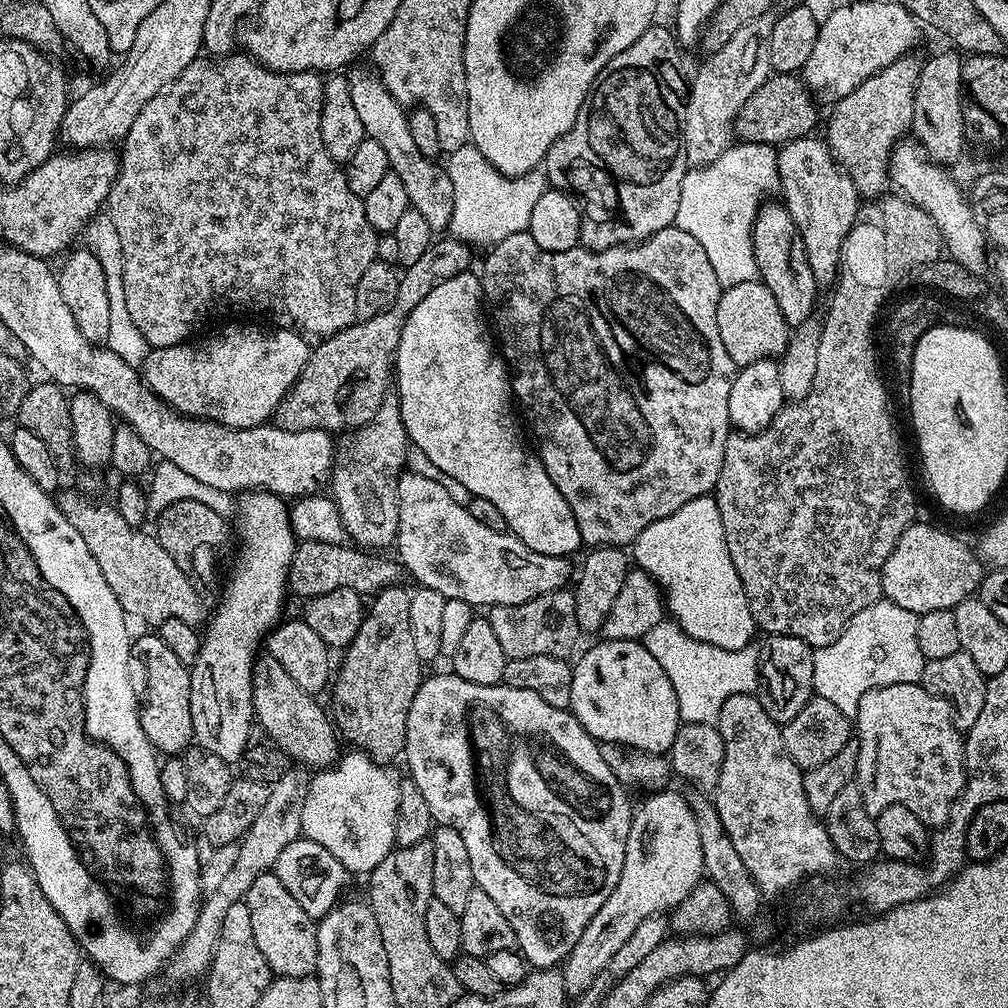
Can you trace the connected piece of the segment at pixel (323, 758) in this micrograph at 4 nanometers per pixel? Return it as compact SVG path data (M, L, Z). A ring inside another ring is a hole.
M264 654L257 659L252 669L252 697L256 711L254 720L259 731L267 734L289 761L308 770L323 770L331 768L340 759L341 741L326 708L324 713L323 706L316 701L319 699L302 690L273 656Z

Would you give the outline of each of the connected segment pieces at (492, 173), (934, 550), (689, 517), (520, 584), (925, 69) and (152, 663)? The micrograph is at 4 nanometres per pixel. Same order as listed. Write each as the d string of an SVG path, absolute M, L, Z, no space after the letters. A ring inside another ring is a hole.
M470 142L463 144L458 150L447 153L446 167L450 174L450 182L454 182L454 214L450 218L447 231L455 239L469 246L477 246L476 244L491 246L502 242L502 238L510 238L510 234L527 232L534 205L550 188L548 177L540 170L527 172L521 176L503 176Z
M914 522L898 538L896 548L880 571L880 591L883 599L910 610L915 616L925 616L930 610L951 610L969 599L979 589L986 575L979 555L964 540L952 532L943 532L932 524Z
M715 495L694 498L686 502L686 506L674 510L674 514L650 522L650 526L638 534L636 543L631 545L630 556L639 571L645 572L660 585L667 615L690 638L731 652L753 643L752 635L758 632L756 619L750 610L746 590L742 590L742 578L738 578L738 570L734 570L734 561L730 559L726 534L722 530L722 514L718 514Z
M411 470L401 472L400 481L398 482L398 534L396 535L394 552L400 563L404 565L405 573L407 573L411 579L413 576L413 578L417 580L415 583L419 585L419 587L438 590L438 594L442 594L445 600L461 600L473 606L479 606L479 604L484 604L483 606L495 606L498 604L502 606L514 606L522 602L530 602L542 594L550 594L554 590L565 587L574 576L573 565L571 568L571 566L568 565L569 561L565 559L565 557L532 552L530 546L526 546L519 538L513 536L511 532L499 532L498 530L490 530L490 526L482 526L482 522L478 522L478 518L474 518L474 514L470 514L467 507L458 505L454 502L453 498L450 498L450 494L447 493L447 486L444 482L434 477L423 477L422 474Z
M947 50L923 61L918 78L918 86L914 94L914 118L910 129L916 143L924 147L924 153L936 163L952 166L952 163L964 152L966 137L964 135L964 102L966 93L962 82L962 56L959 51Z
M158 634L136 636L132 641L135 659L140 659L144 667L144 688L142 684L142 703L138 711L142 730L157 753L168 758L176 758L188 751L193 743L194 722L190 714L190 694L192 693L192 673L189 665L178 662L170 646L162 642Z

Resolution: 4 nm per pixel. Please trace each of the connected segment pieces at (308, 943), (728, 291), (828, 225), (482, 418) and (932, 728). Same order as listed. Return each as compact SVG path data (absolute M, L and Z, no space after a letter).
M275 871L263 872L254 878L250 890L245 894L243 903L250 910L250 926L254 926L254 942L262 950L262 958L276 976L302 978L316 970L316 926L317 921L298 906L294 894L282 886Z
M759 279L743 280L738 286L723 289L718 302L718 334L722 334L722 346L726 346L726 354L738 366L753 364L759 360L779 358L784 355L788 346L790 329L782 318L782 310L778 310L778 302L774 302L774 294Z
M812 134L802 136L788 141L779 149L776 158L780 175L779 191L784 192L782 203L788 209L790 218L794 218L794 226L806 250L806 262L810 262L817 285L832 286L840 273L842 242L846 242L854 226L862 197L848 171L832 156L827 143L816 138Z
M475 271L460 272L454 278L446 278L446 282L434 286L434 290L430 290L430 294L426 294L426 298L422 298L422 302L418 302L418 306L414 306L414 310L404 319L402 338L398 342L398 350L394 357L394 392L400 401L402 422L408 431L411 446L421 449L426 454L426 458L430 458L430 461L440 471L441 477L460 482L466 486L472 496L486 498L486 502L491 502L491 500L530 500L530 498L538 496L542 490L548 490L550 486L554 486L554 482L544 484L546 474L544 464L531 447L528 449L524 445L524 440L520 437L520 428L516 425L515 418L512 417L514 397L510 373L507 364L504 363L503 355L498 351L497 345L490 335L490 328L486 323L484 288L480 285L480 277Z
M923 683L918 684L891 684L870 690L862 694L862 702L858 702L858 710L854 717L854 738L860 743L858 746L858 762L856 763L856 779L854 783L862 794L862 802L871 816L878 815L886 806L906 806L913 814L918 814L918 818L929 829L941 828L948 821L950 806L959 798L960 792L964 789L964 736L956 729L952 721L952 708L942 698L930 694L924 688Z

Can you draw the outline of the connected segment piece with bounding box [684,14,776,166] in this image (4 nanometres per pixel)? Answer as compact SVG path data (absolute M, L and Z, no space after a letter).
M769 14L746 22L746 26L742 26L742 30L737 30L734 38L730 38L730 42L722 46L722 50L711 53L707 57L708 61L697 70L688 96L686 92L684 104L684 145L689 165L713 164L726 149L732 147L736 117L743 112L754 90L758 90L758 86L762 86L762 82L766 82L769 76L773 75L770 66L770 30L775 21L776 16Z

